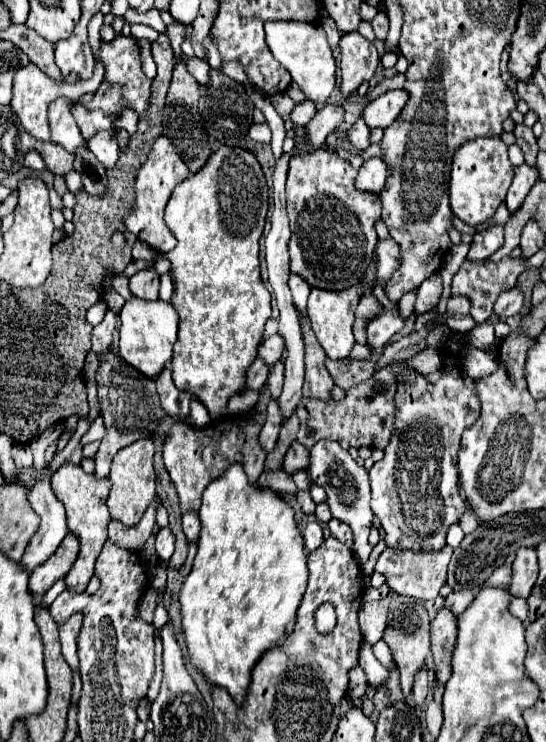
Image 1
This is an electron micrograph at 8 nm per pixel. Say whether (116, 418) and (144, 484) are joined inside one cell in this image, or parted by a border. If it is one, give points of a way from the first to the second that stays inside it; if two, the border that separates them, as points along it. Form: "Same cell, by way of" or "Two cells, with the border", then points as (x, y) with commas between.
Two cells, with the border (108, 478), (113, 458), (119, 450), (139, 440), (151, 438)

